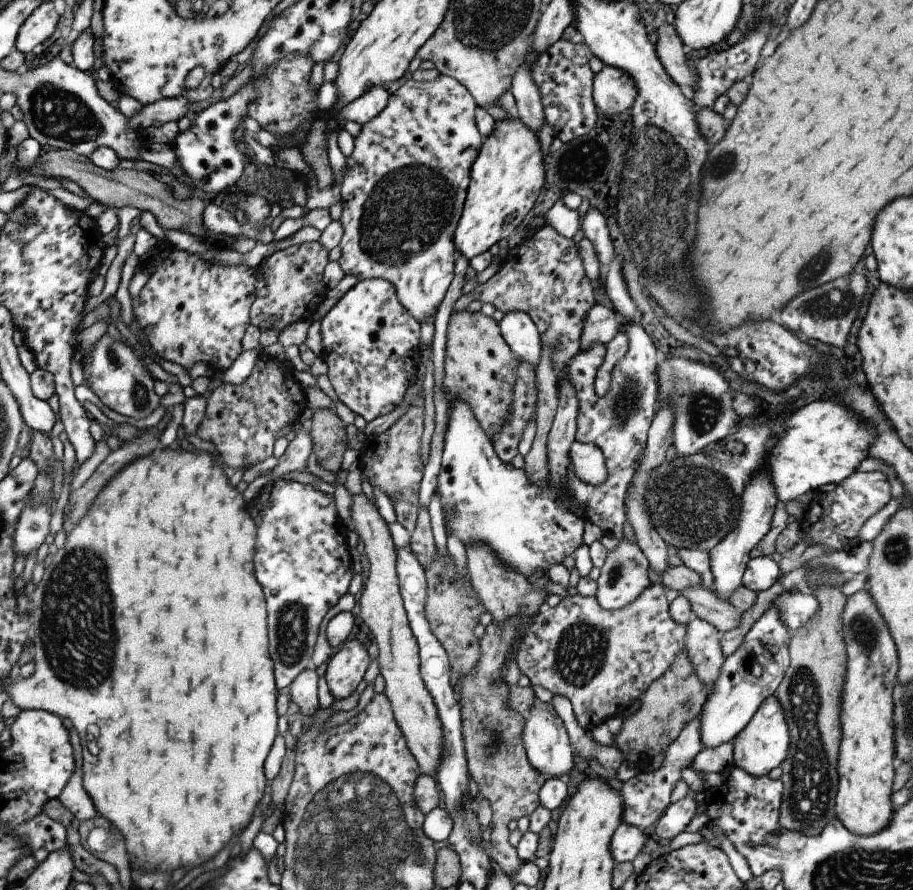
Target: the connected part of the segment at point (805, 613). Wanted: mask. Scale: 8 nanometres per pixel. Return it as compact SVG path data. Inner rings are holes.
M781 592L773 600L773 606L779 610L781 622L790 629L791 633L801 627L815 612L819 602L809 592Z

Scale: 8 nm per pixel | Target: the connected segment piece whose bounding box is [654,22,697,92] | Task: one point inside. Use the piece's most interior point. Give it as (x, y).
(669, 49)

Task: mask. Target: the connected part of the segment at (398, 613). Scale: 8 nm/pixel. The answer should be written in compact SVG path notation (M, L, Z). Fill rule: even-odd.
M361 492L349 494L351 498L351 529L363 543L369 560L367 580L359 596L359 617L367 626L377 644L379 674L385 681L384 694L392 709L393 719L405 740L407 749L415 758L418 770L427 776L435 776L435 768L441 764L443 732L437 710L429 692L419 676L418 646L406 620L400 598L395 567L395 548L388 526L379 516L375 506Z

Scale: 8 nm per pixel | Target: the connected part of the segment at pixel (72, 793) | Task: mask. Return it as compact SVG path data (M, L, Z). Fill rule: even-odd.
M77 766L77 770L72 773L69 781L63 786L56 798L80 822L98 816L93 804L91 804L91 798L85 794L85 790L81 786L79 766Z

